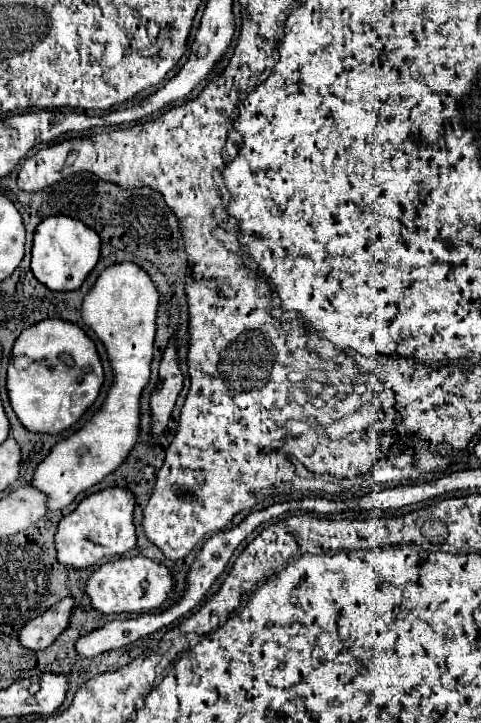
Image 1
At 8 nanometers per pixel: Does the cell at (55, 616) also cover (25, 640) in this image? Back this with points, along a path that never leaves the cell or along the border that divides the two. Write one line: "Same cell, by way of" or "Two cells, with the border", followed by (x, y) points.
Same cell, by way of (40, 629)

